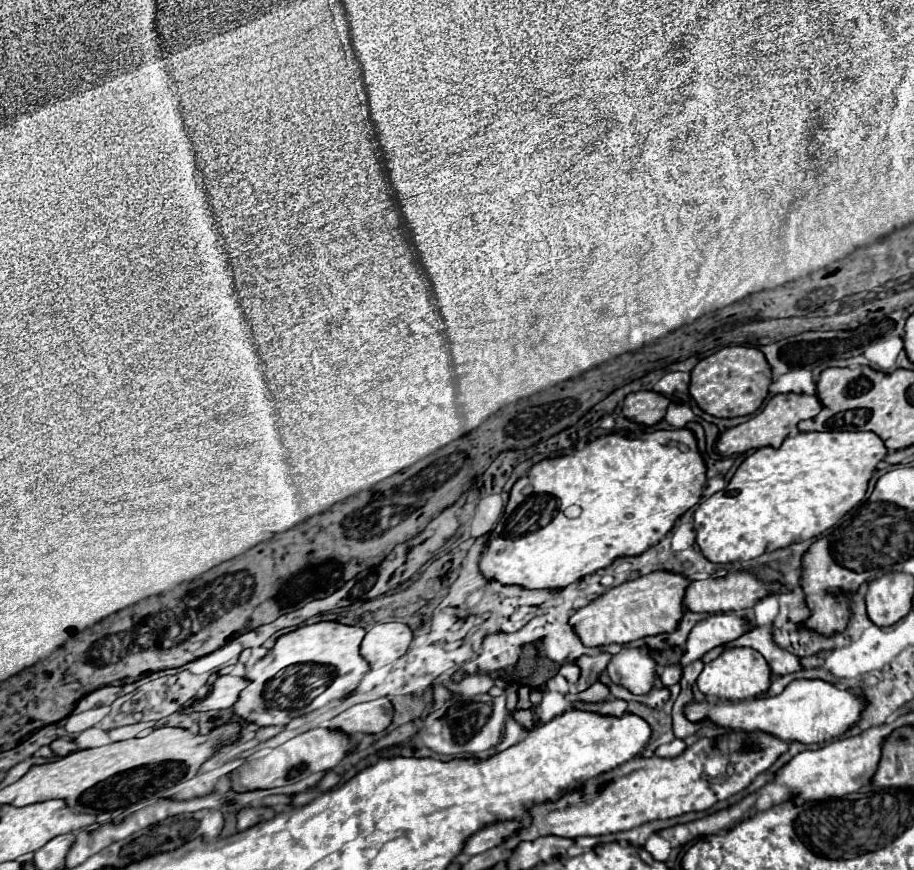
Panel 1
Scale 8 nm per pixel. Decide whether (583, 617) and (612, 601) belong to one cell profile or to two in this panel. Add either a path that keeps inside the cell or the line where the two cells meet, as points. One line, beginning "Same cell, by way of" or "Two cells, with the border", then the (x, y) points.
Same cell, by way of (597, 606)

